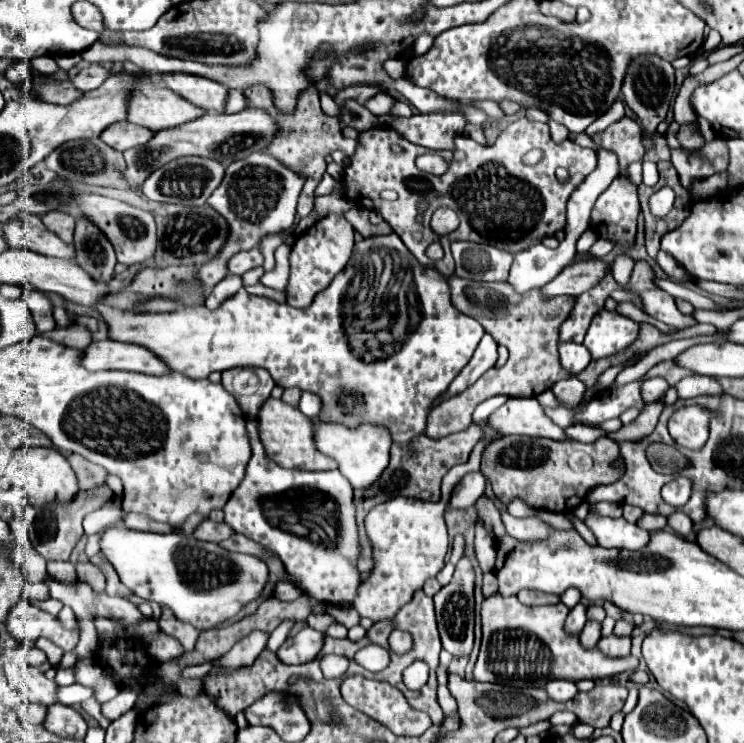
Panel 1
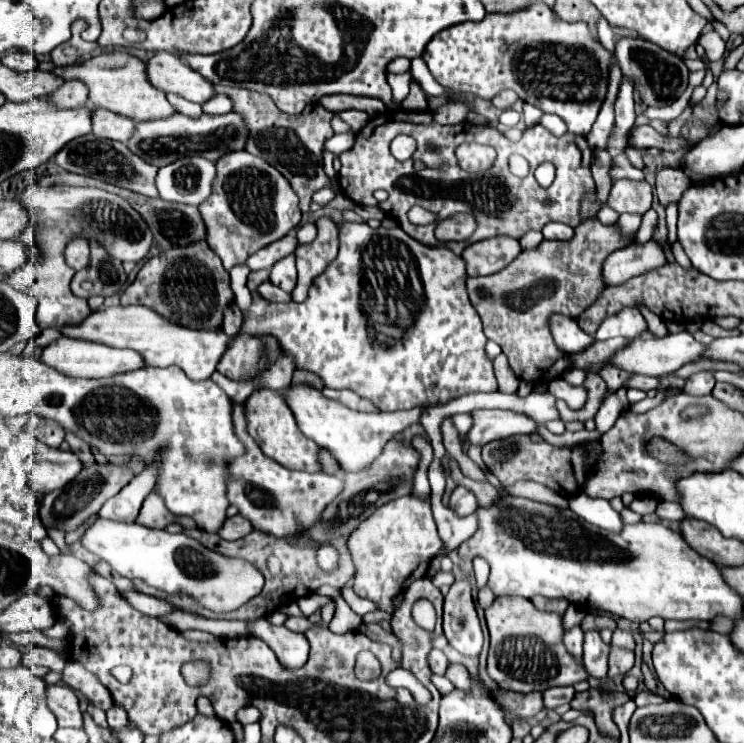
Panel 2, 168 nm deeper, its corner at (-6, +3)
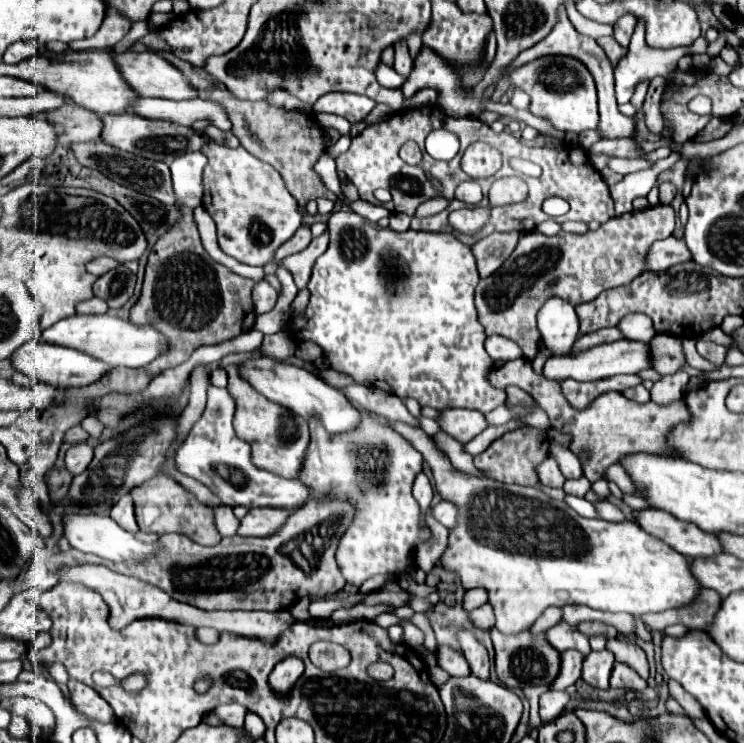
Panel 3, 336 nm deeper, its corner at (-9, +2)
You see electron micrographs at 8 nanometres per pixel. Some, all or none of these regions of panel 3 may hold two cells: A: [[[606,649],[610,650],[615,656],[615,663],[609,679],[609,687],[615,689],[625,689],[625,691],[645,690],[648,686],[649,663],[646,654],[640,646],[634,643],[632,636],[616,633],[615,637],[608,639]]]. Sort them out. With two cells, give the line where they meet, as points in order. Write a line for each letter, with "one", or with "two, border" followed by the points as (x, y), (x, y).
A: two, border (615, 661), (619, 660), (626, 663), (646, 681)

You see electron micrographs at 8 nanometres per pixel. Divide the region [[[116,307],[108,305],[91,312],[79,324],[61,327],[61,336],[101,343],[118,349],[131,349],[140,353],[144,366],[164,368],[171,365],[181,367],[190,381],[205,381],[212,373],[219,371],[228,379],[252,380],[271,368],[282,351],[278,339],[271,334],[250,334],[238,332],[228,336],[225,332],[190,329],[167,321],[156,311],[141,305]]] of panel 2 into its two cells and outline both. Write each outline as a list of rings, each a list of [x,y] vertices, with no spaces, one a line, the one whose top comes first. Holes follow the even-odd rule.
[[[108,305],[91,312],[79,324],[61,327],[61,336],[101,343],[118,349],[131,349],[140,353],[144,366],[164,368],[171,365],[181,367],[190,381],[205,381],[216,371],[217,364],[225,353],[230,336],[225,332],[190,329],[189,326],[176,325],[167,321],[156,311],[141,305],[116,307]]]
[[[240,331],[230,336],[216,370],[228,379],[252,380],[271,368],[280,351],[275,336]]]

